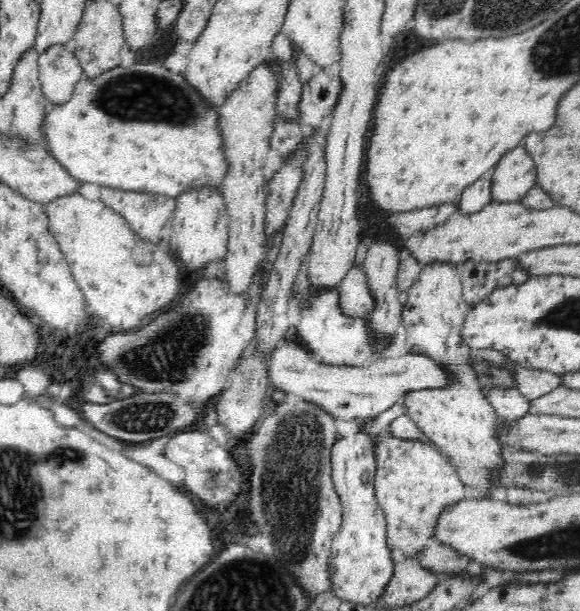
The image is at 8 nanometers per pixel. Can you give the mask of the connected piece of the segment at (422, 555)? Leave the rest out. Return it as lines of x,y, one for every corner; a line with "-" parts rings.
431,539
427,547
418,553
416,560
427,571
438,576
456,575
467,563
461,553
435,539

